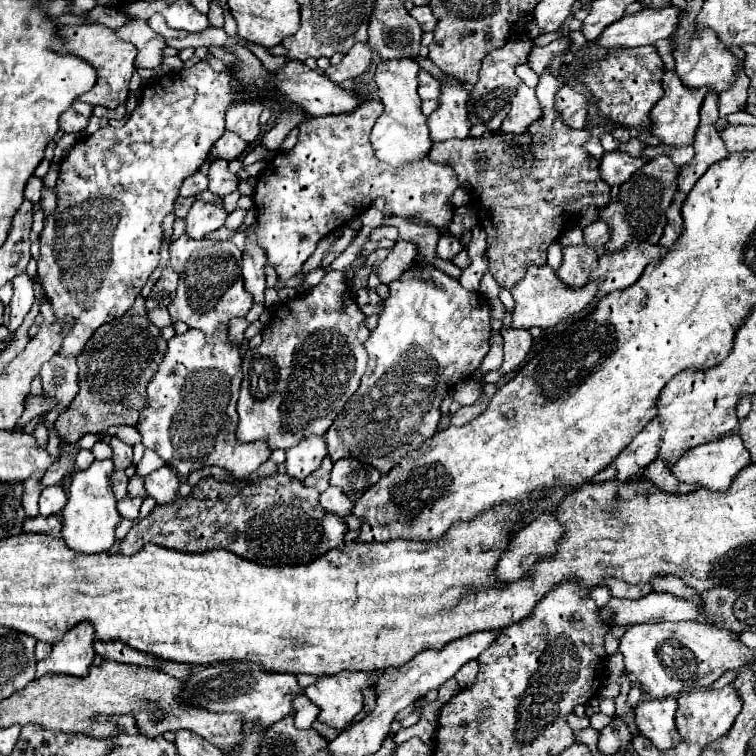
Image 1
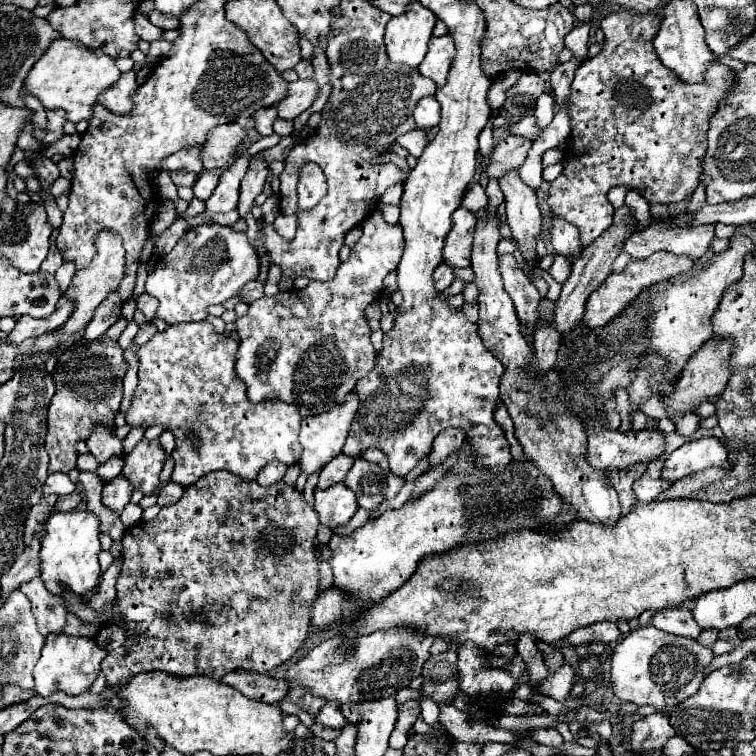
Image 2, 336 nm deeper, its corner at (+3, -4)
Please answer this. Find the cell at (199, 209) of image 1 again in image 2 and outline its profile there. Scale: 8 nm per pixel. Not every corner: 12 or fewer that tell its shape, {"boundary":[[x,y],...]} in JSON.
{"boundary":[[273,133],[254,142],[229,166],[205,202],[207,212],[237,208],[239,184],[250,158],[281,140]]}

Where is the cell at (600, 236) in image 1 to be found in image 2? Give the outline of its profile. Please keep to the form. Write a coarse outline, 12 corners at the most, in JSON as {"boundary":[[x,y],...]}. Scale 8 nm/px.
{"boundary":[[661,16],[601,20],[571,84],[571,164],[549,208],[581,244],[607,190],[695,192],[707,124],[735,82],[687,86],[655,58]]}

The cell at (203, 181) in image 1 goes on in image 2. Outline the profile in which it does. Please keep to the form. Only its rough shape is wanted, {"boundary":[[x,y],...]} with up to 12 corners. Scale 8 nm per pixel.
{"boundary":[[177,170],[171,172],[175,186],[193,186],[197,174]]}

